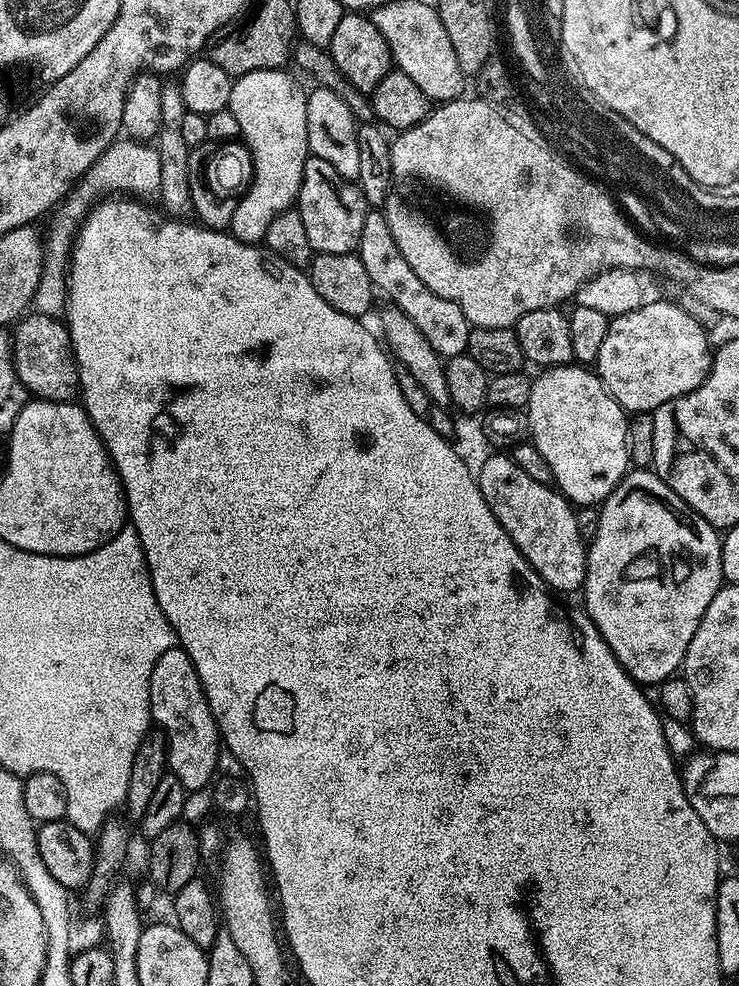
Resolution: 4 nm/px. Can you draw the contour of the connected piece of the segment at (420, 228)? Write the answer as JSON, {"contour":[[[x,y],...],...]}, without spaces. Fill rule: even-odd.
{"contour":[[[453,99],[433,107],[427,118],[415,124],[413,128],[403,129],[397,135],[400,137],[391,141],[392,187],[387,200],[382,205],[382,211],[390,226],[390,234],[394,234],[394,243],[398,245],[398,250],[402,250],[402,258],[406,258],[406,262],[410,262],[414,274],[418,274],[418,278],[422,278],[422,282],[426,282],[426,286],[430,286],[430,290],[434,290],[434,294],[438,294],[438,298],[450,298],[450,302],[454,302],[454,306],[458,306],[458,310],[462,310],[462,314],[466,314],[472,328],[512,328],[518,322],[518,318],[522,318],[522,314],[530,314],[530,310],[546,310],[563,305],[563,300],[571,301],[586,281],[591,280],[597,272],[603,272],[609,268],[627,268],[640,274],[653,272],[656,276],[677,280],[684,286],[691,285],[692,281],[699,278],[702,271],[701,265],[693,260],[687,252],[676,246],[659,248],[658,245],[651,244],[639,232],[641,229],[625,215],[619,203],[595,179],[585,178],[581,175],[567,159],[557,155],[543,139],[537,138],[535,135],[533,135],[534,137],[527,136],[524,128],[519,129],[510,125],[485,100],[464,99]]]}

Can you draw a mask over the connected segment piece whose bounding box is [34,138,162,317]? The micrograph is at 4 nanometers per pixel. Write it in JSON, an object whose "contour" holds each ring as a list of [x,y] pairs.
{"contour":[[[131,138],[113,140],[112,145],[92,163],[87,174],[80,177],[70,195],[55,209],[51,217],[51,220],[53,219],[52,229],[49,230],[48,236],[46,232],[44,272],[38,282],[34,299],[35,311],[54,317],[59,317],[65,311],[68,302],[66,269],[70,264],[70,249],[74,243],[74,233],[81,221],[88,216],[93,205],[105,198],[115,197],[117,194],[148,202],[151,196],[152,199],[159,197],[161,182],[162,173],[158,166],[158,154],[155,147]]]}

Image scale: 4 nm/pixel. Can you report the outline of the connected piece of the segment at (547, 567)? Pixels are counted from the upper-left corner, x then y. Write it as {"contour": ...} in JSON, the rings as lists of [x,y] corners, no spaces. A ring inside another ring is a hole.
{"contour":[[[492,454],[478,468],[478,483],[486,506],[494,510],[494,518],[510,534],[514,546],[526,558],[526,562],[542,577],[549,589],[560,592],[579,593],[586,578],[586,542],[579,536],[577,509],[567,496],[555,487],[534,482],[522,466],[518,466],[508,454]]]}

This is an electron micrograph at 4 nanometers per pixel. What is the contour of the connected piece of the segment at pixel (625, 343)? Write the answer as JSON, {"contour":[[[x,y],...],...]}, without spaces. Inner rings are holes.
{"contour":[[[656,300],[653,304],[641,303],[639,308],[609,319],[606,338],[602,342],[602,350],[598,350],[594,371],[608,387],[608,393],[624,407],[625,413],[653,413],[667,400],[690,394],[704,383],[704,379],[708,377],[708,371],[712,369],[713,355],[704,325],[699,324],[692,317],[687,307],[679,308],[676,304]]]}

